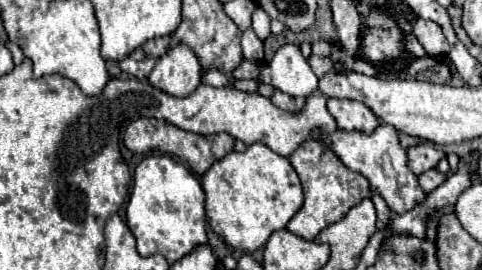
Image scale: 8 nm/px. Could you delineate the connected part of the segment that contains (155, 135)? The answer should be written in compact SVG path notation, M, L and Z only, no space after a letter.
M140 117L136 121L132 121L126 127L124 133L124 145L134 151L134 153L144 153L144 151L162 151L162 153L170 153L180 157L182 161L186 161L196 173L204 175L210 165L218 159L222 159L226 153L230 153L234 149L234 137L228 133L216 133L216 135L198 135L198 133L190 133L184 131L168 121L156 121L156 119L148 119L148 117Z

